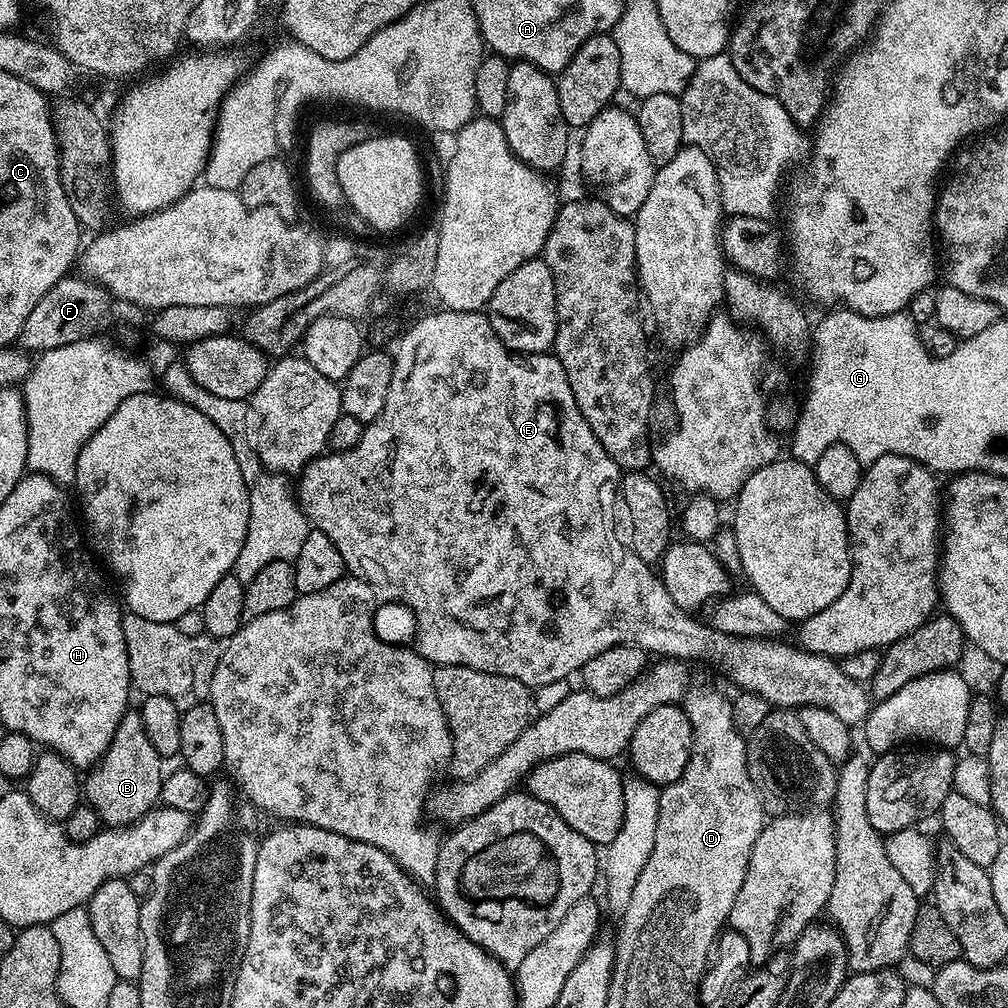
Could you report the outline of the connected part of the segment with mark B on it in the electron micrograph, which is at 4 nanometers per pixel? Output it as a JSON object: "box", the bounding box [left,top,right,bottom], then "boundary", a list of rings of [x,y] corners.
{"box":[82,710,162,828],"boundary":[[[129,710],[125,712],[106,754],[87,773],[87,776],[89,775],[88,780],[86,776],[82,784],[83,795],[107,827],[127,828],[129,824],[137,824],[148,812],[157,807],[162,779],[160,764],[162,764],[162,758],[154,750],[154,746],[150,746],[150,738],[146,738],[139,711]]]}

